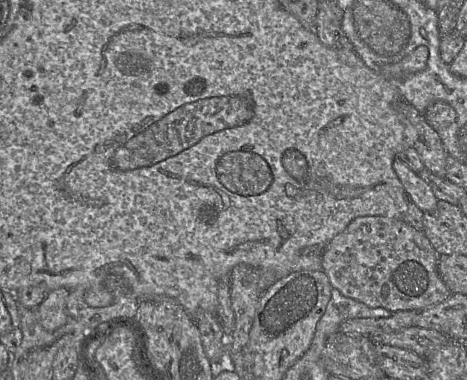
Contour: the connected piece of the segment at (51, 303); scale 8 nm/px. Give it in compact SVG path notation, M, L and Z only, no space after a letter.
M66 288L50 291L38 306L38 321L45 330L55 331L66 324L68 320L66 301L69 293Z

